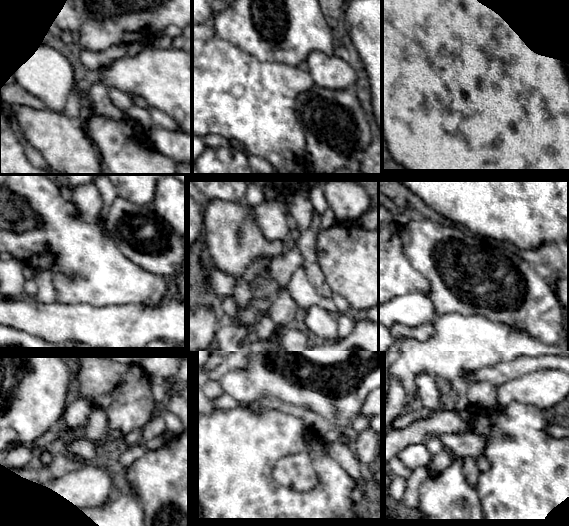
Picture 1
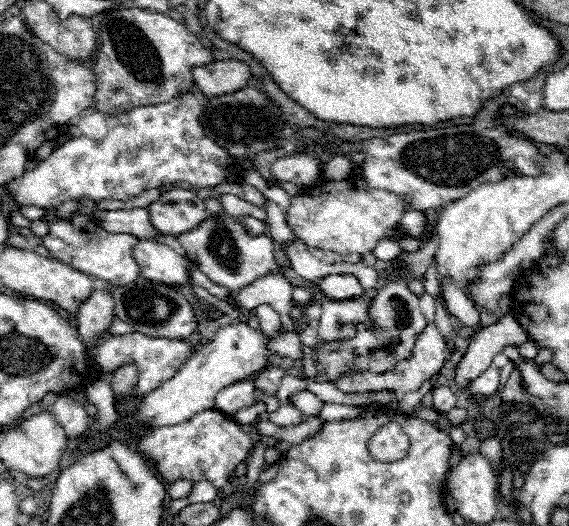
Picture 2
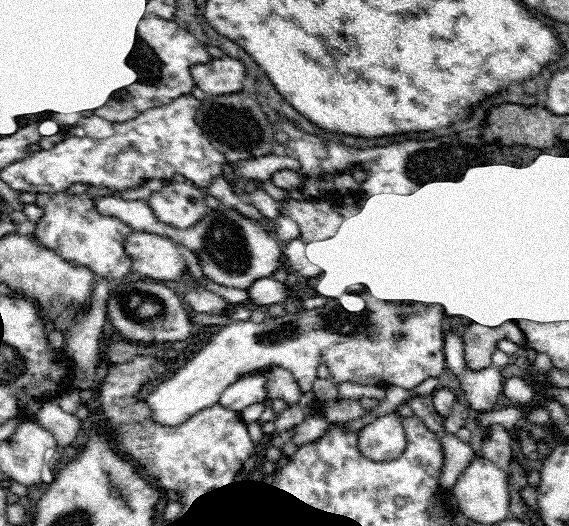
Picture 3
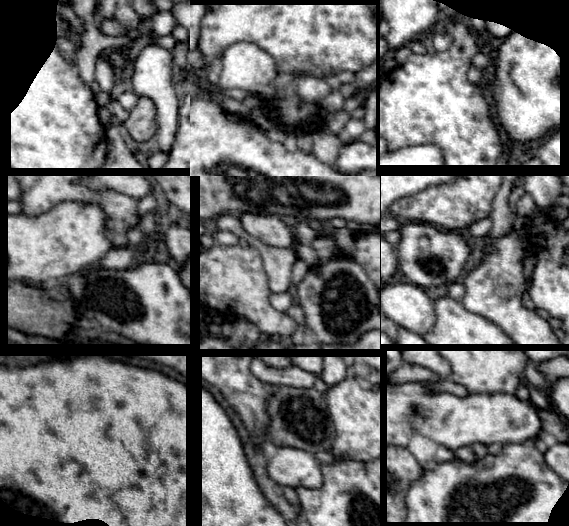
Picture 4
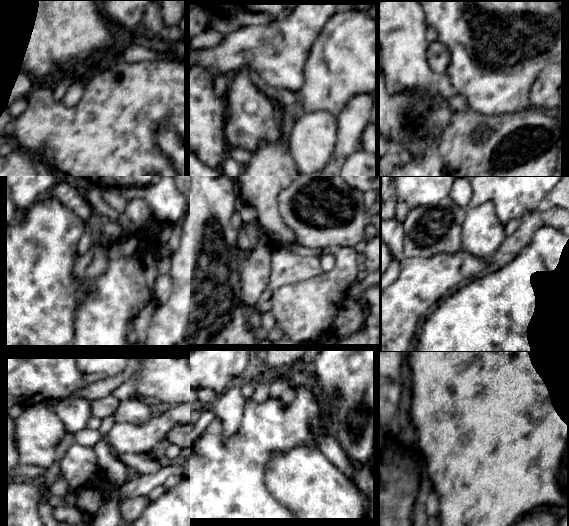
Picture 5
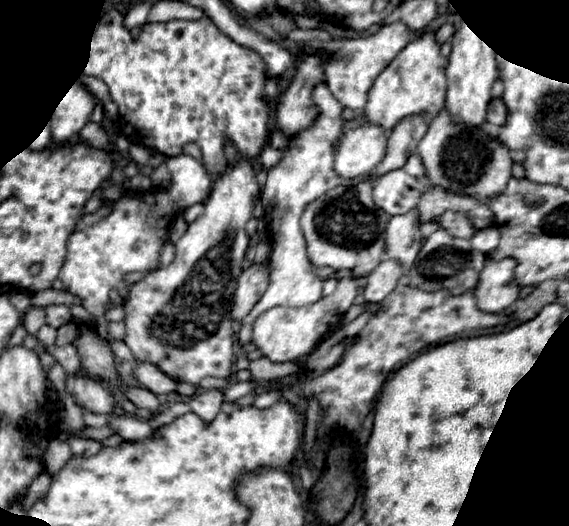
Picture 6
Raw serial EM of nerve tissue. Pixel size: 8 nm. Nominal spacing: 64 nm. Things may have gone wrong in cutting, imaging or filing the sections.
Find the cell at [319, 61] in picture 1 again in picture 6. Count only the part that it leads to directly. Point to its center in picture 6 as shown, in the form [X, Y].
[494, 291]

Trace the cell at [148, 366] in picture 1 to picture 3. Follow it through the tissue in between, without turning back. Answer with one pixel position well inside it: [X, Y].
[239, 396]

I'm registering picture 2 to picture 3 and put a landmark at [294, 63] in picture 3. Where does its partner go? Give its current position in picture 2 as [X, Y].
[302, 58]

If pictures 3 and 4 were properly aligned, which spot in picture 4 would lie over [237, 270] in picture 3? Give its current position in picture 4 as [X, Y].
[343, 272]

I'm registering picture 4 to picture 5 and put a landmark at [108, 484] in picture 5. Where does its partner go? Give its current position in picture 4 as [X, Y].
[112, 34]

